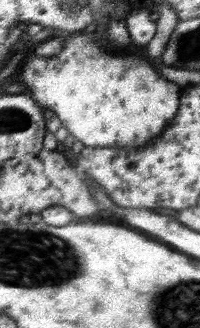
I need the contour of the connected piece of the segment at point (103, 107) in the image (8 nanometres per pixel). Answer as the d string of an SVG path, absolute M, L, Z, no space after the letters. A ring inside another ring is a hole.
M92 30L83 31L77 34L72 34L64 41L64 49L56 54L46 58L45 56L39 56L35 53L28 56L26 63L20 69L17 83L25 85L26 94L29 94L30 104L38 104L38 114L44 115L44 108L53 110L58 118L61 120L62 126L65 126L68 130L68 134L74 136L74 140L80 140L84 146L89 147L108 147L108 148L142 148L146 144L150 144L152 139L158 138L170 124L170 120L173 120L178 112L178 106L180 106L180 96L184 88L178 84L160 76L152 64L148 60L142 60L142 58L134 58L134 56L114 56L114 54L108 54L106 50L102 50L98 38L96 38Z

